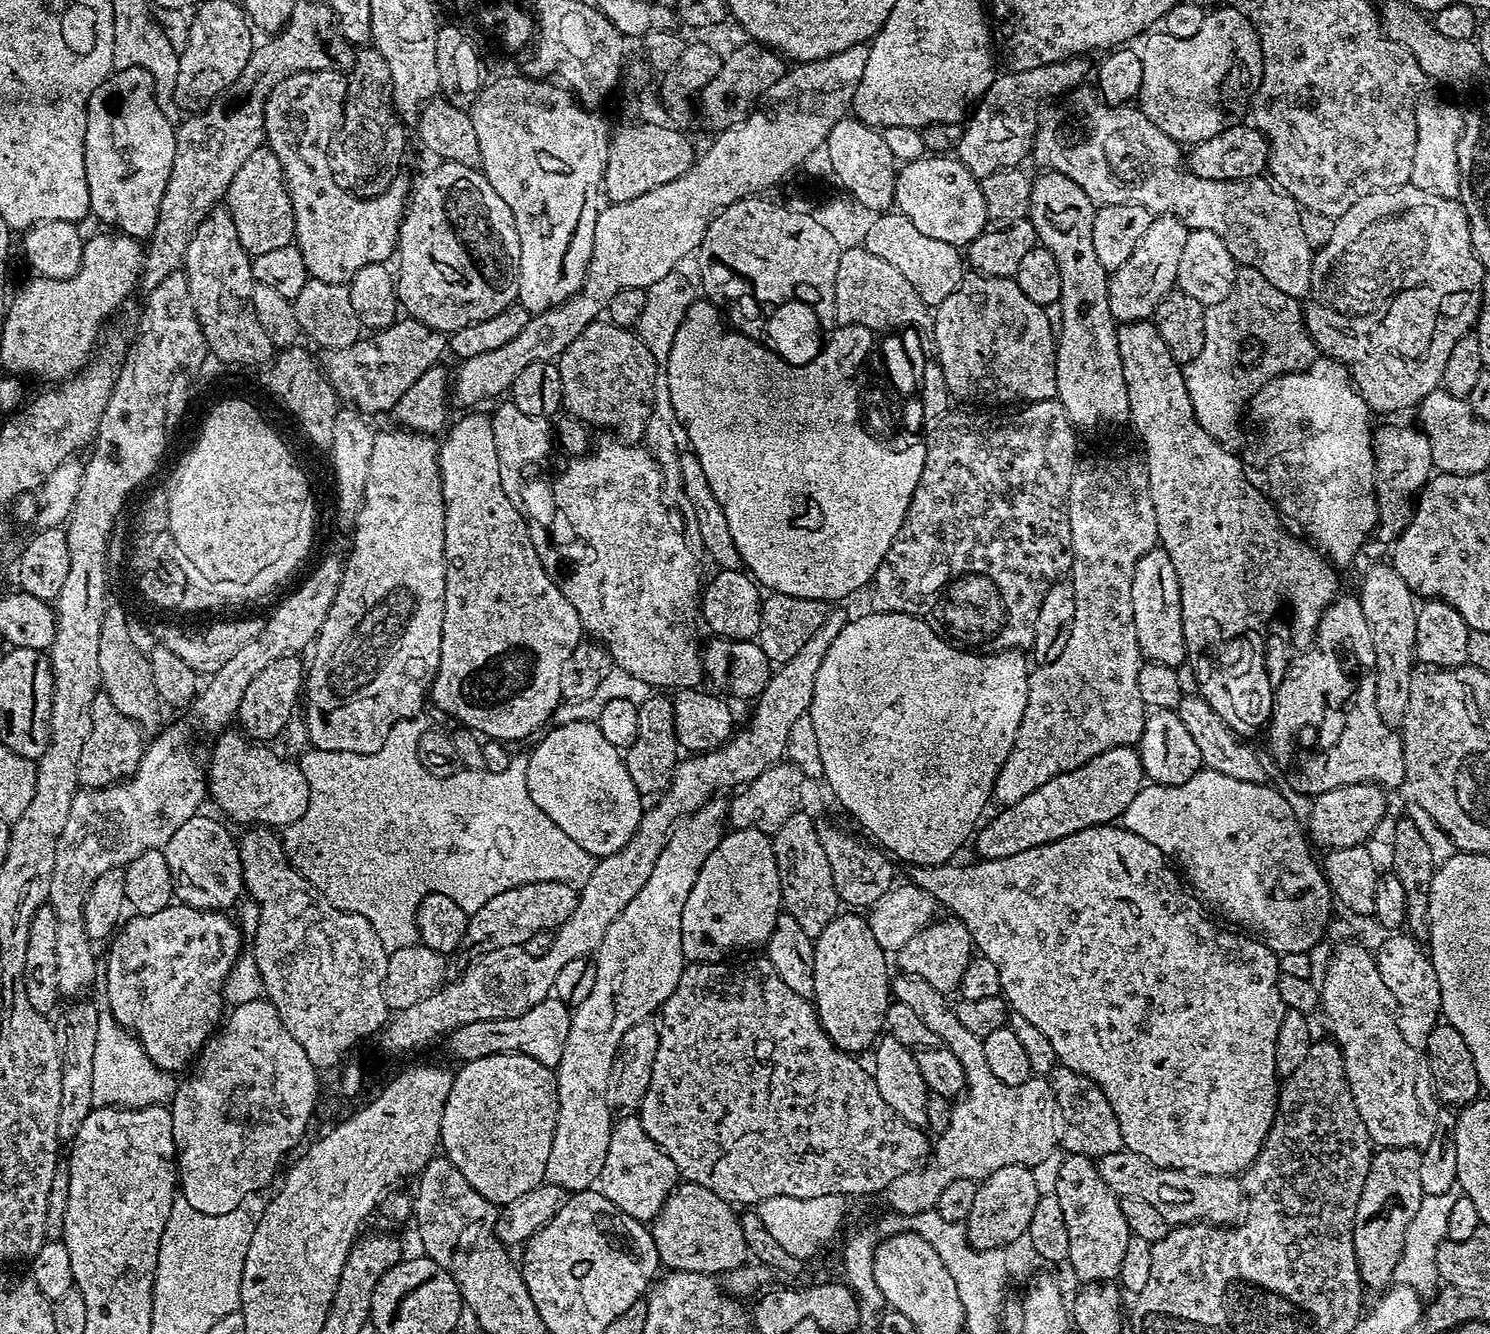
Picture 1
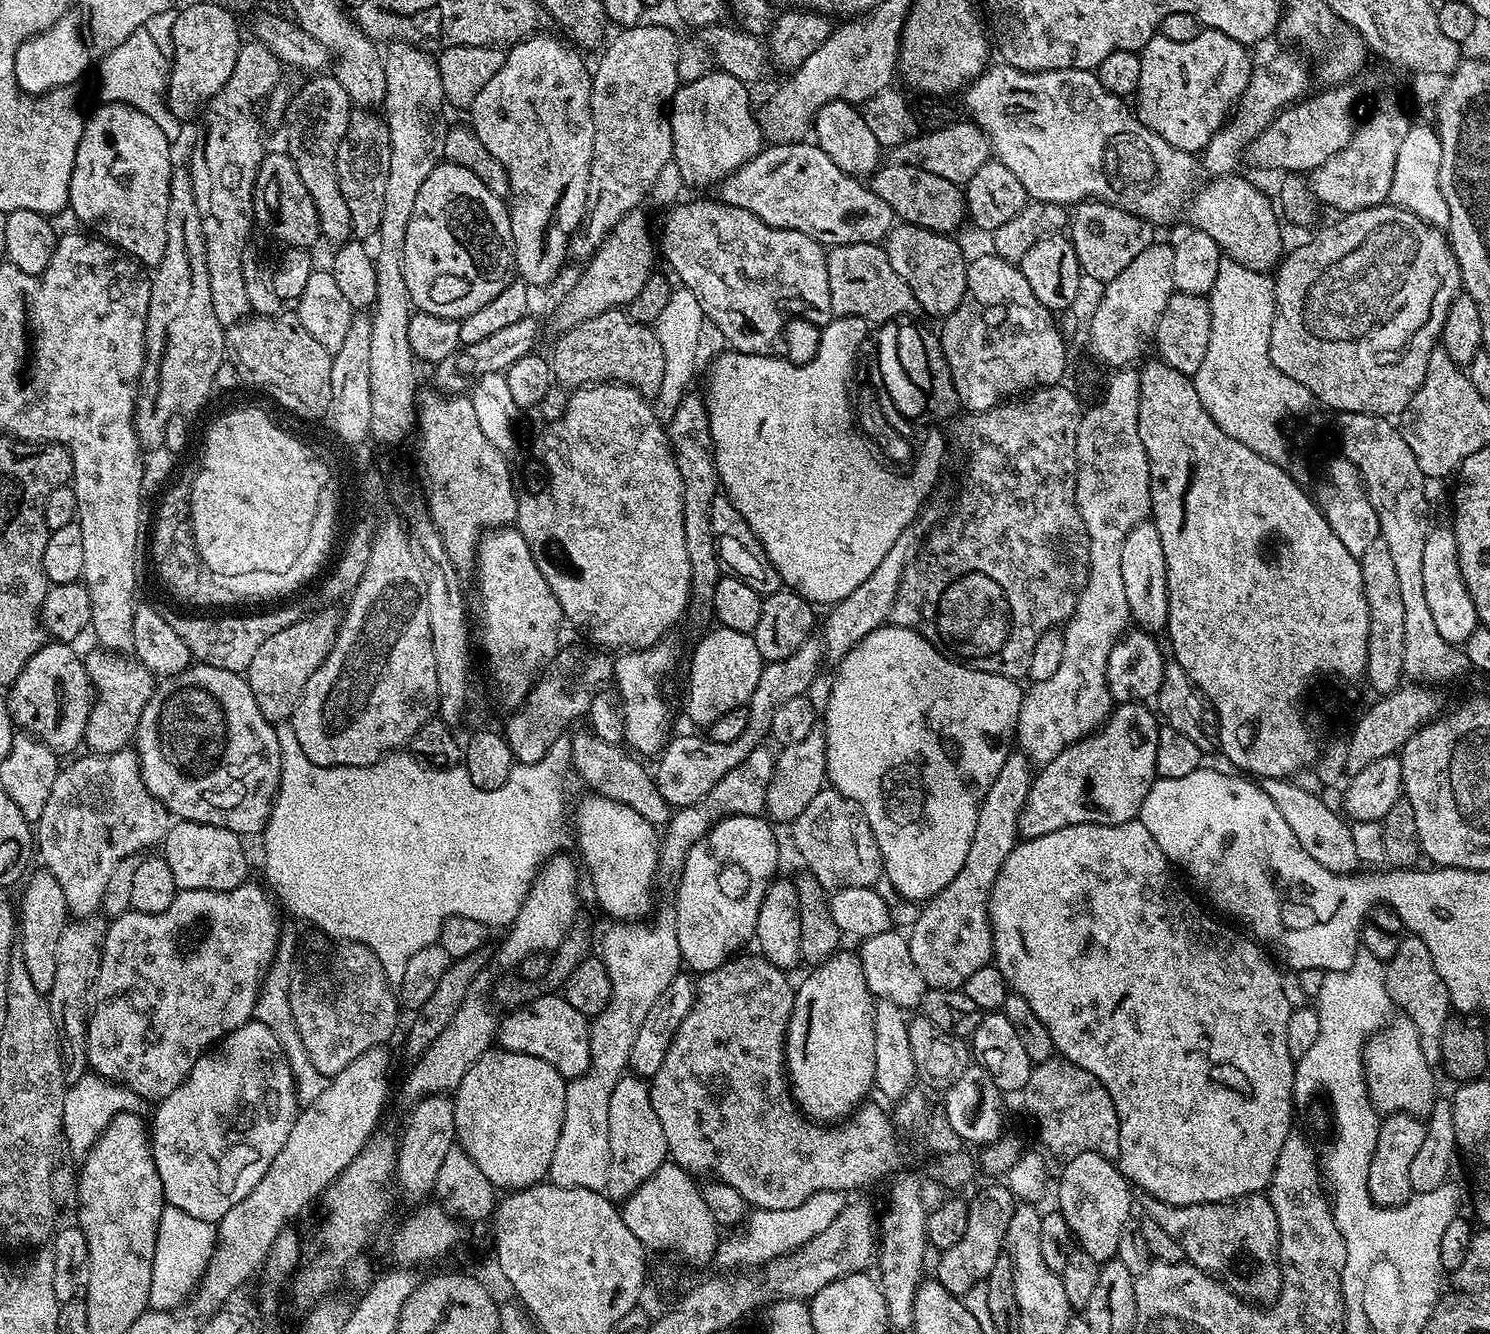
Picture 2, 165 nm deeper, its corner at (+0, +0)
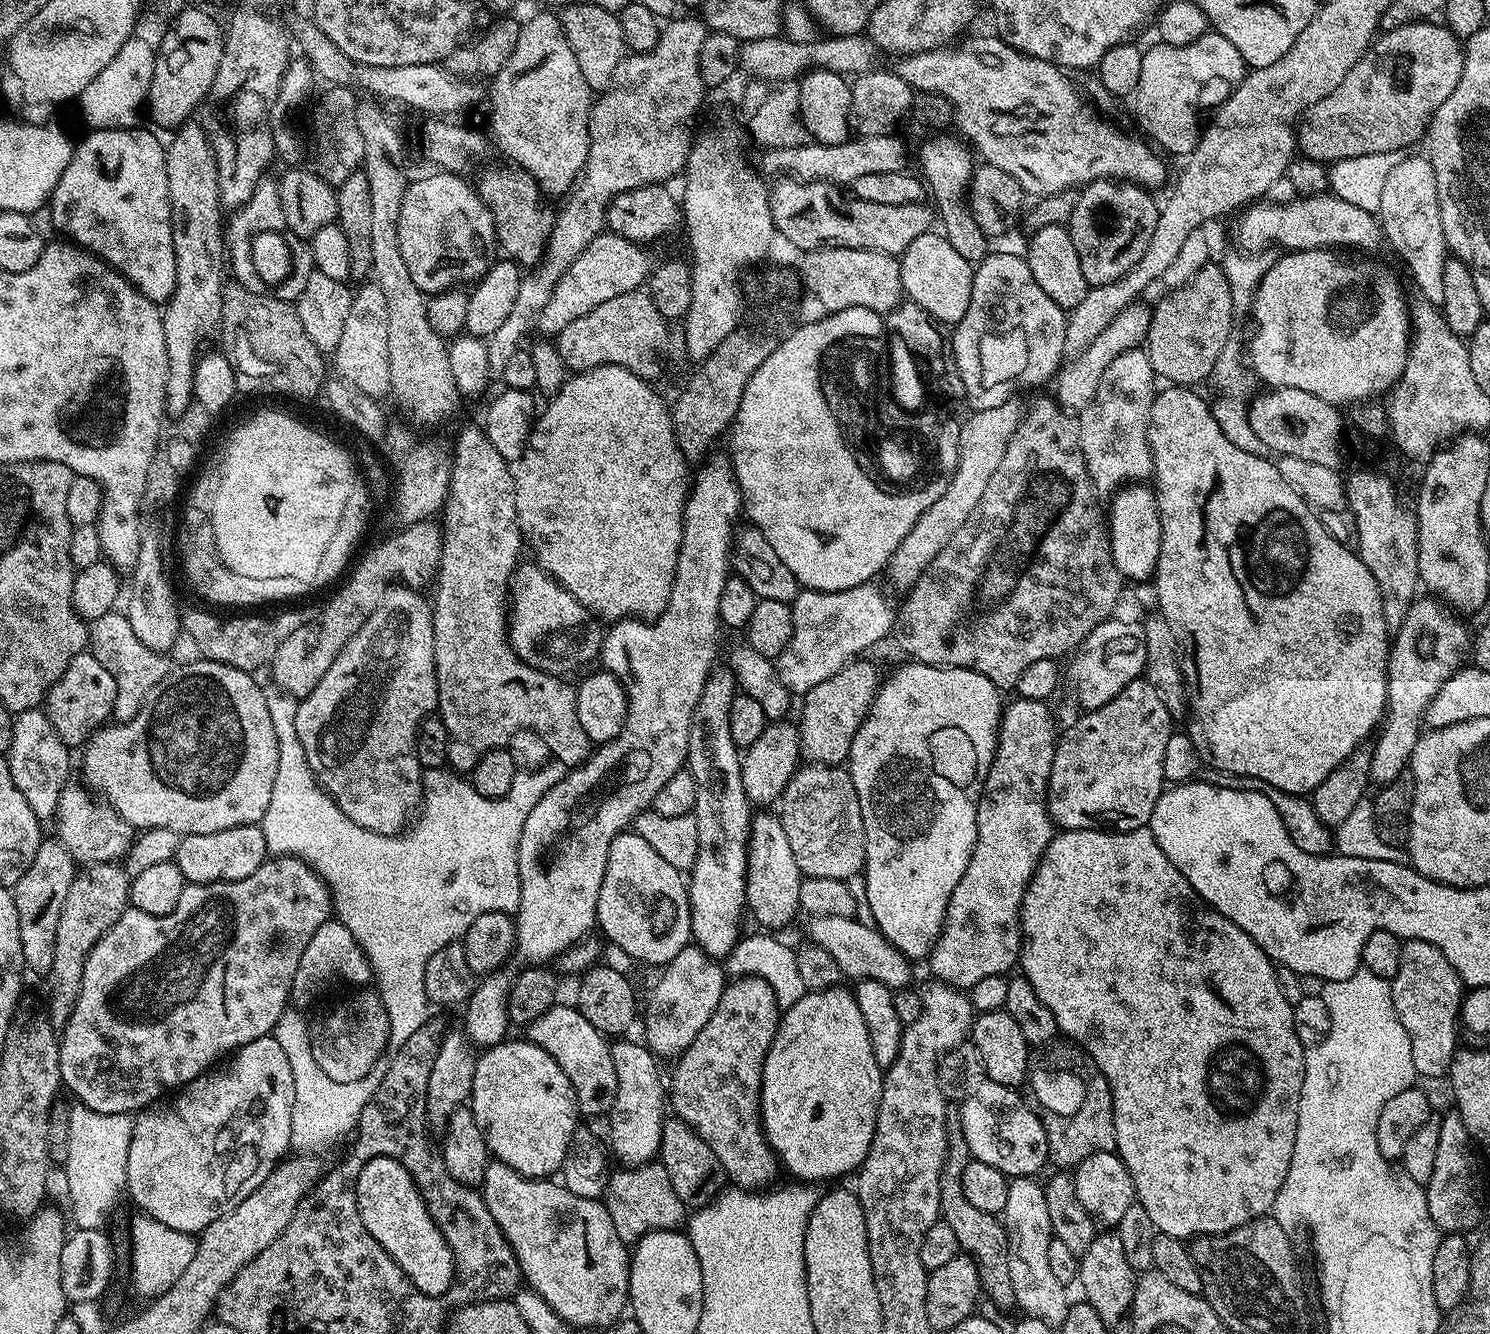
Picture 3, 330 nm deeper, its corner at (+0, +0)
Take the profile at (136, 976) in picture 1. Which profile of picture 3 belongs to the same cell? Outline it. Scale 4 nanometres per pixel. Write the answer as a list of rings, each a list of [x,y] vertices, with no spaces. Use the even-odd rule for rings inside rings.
[[[276,856],[264,861],[250,878],[224,880],[220,884],[188,884],[178,898],[178,906],[165,916],[151,916],[142,910],[129,907],[110,926],[110,930],[90,950],[82,974],[82,988],[76,999],[68,1024],[62,1029],[60,1041],[60,1079],[65,1089],[77,1096],[83,1107],[108,1114],[139,1113],[155,1105],[163,1092],[179,1089],[202,1075],[221,1058],[235,1053],[236,1049],[269,1035],[275,1029],[278,1018],[289,1005],[294,974],[302,958],[302,950],[310,942],[314,930],[333,915],[332,896],[322,877],[299,856]]]

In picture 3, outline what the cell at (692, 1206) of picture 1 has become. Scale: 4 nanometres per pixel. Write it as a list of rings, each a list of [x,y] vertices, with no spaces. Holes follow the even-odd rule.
[[[649,1162],[620,1171],[624,1172],[613,1171],[608,1177],[606,1207],[614,1222],[614,1230],[618,1230],[625,1244],[635,1245],[648,1232],[676,1230],[685,1223],[686,1205],[678,1194],[674,1194],[670,1174],[666,1174],[660,1162]]]

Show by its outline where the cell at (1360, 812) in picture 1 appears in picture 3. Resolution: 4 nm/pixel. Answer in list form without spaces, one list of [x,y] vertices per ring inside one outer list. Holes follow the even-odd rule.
[[[1417,598],[1413,600],[1410,610],[1406,614],[1400,627],[1395,629],[1394,639],[1390,644],[1388,654],[1388,703],[1386,715],[1382,720],[1382,727],[1375,737],[1376,748],[1371,749],[1372,761],[1368,771],[1371,783],[1376,786],[1383,786],[1394,782],[1402,775],[1405,775],[1409,767],[1414,746],[1419,742],[1424,724],[1424,711],[1430,706],[1434,694],[1438,694],[1440,685],[1445,684],[1451,676],[1462,666],[1463,658],[1470,648],[1470,628],[1463,624],[1439,599]]]

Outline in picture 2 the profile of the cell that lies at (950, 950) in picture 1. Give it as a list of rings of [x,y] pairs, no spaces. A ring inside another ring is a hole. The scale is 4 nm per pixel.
[[[1016,750],[1002,762],[1002,770],[998,770],[998,778],[994,778],[994,786],[984,795],[978,810],[978,822],[974,826],[974,838],[970,842],[970,850],[966,853],[966,862],[962,862],[962,870],[954,874],[954,882],[933,896],[923,905],[920,917],[912,924],[912,932],[907,933],[910,946],[910,958],[914,958],[914,966],[918,966],[918,974],[922,974],[928,988],[963,989],[966,978],[974,974],[974,970],[982,970],[992,959],[992,926],[988,923],[988,899],[992,893],[994,882],[1002,870],[1002,862],[1016,849],[1018,843],[1018,818],[1022,806],[1028,797],[1028,785],[1034,776],[1030,771],[1030,761],[1023,752]]]

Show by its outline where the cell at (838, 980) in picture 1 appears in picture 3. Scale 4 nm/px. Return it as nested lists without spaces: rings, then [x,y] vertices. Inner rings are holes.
[[[844,986],[834,988],[817,988],[805,991],[794,1006],[783,1013],[776,1037],[764,1059],[764,1073],[760,1087],[760,1118],[764,1125],[764,1136],[768,1145],[776,1153],[779,1163],[792,1176],[797,1176],[800,1182],[816,1182],[812,1180],[836,1180],[847,1172],[855,1173],[868,1157],[872,1148],[872,1135],[876,1132],[876,1111],[880,1105],[880,1095],[884,1093],[884,1072],[874,1058],[874,1050],[870,1042],[870,1034],[866,1030],[866,1022],[862,1018],[862,1010],[858,1010],[858,1002],[851,991]]]

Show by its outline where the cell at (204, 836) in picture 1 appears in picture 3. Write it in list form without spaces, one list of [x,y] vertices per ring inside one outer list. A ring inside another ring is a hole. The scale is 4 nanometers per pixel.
[[[243,824],[214,834],[185,836],[176,851],[175,863],[188,884],[220,884],[224,880],[250,878],[269,859],[264,829],[260,824]]]

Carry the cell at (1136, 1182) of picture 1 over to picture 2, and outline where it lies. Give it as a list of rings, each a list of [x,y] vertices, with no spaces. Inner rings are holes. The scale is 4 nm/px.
[[[1252,1192],[1222,1204],[1167,1204],[1149,1195],[1143,1199],[1148,1211],[1145,1213],[1151,1220],[1158,1222],[1170,1238],[1178,1238],[1187,1263],[1209,1274],[1223,1274],[1230,1291],[1257,1305],[1271,1305],[1279,1296],[1282,1287],[1278,1255],[1280,1227],[1267,1195]]]

